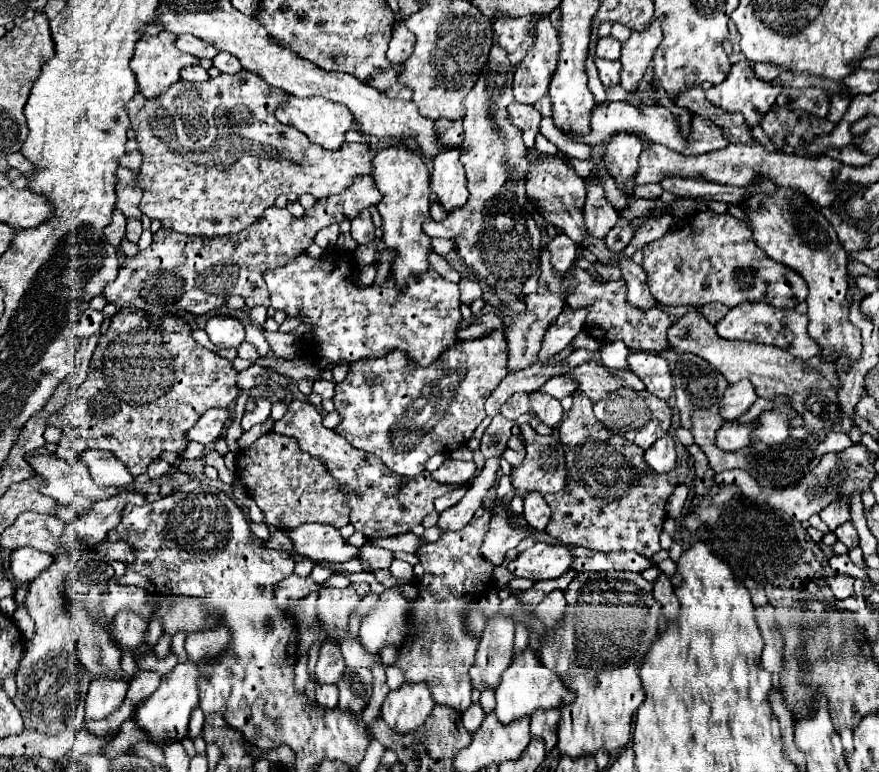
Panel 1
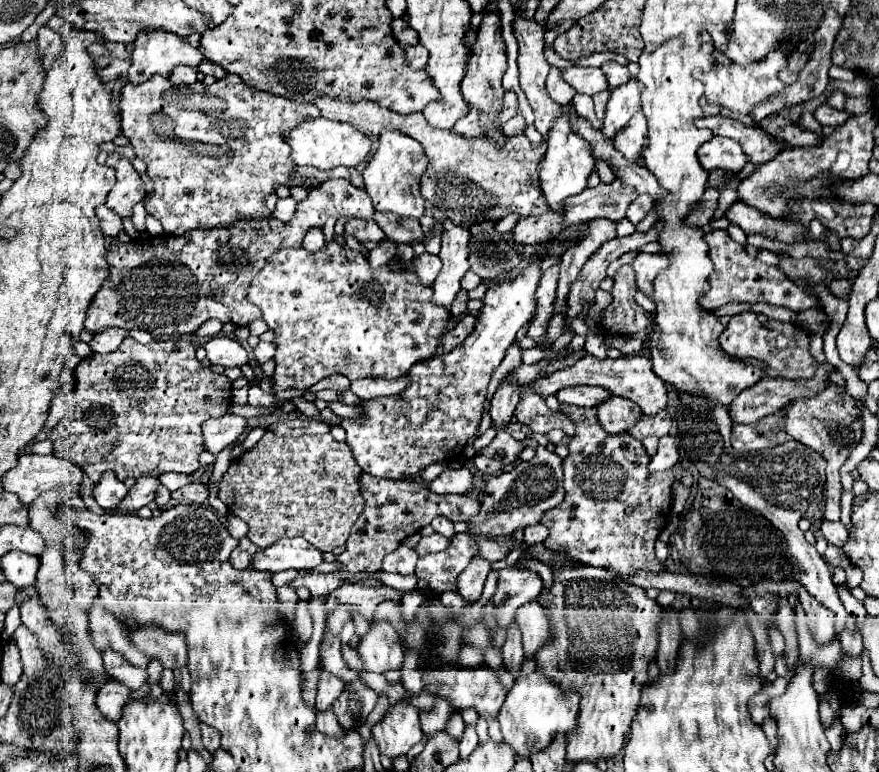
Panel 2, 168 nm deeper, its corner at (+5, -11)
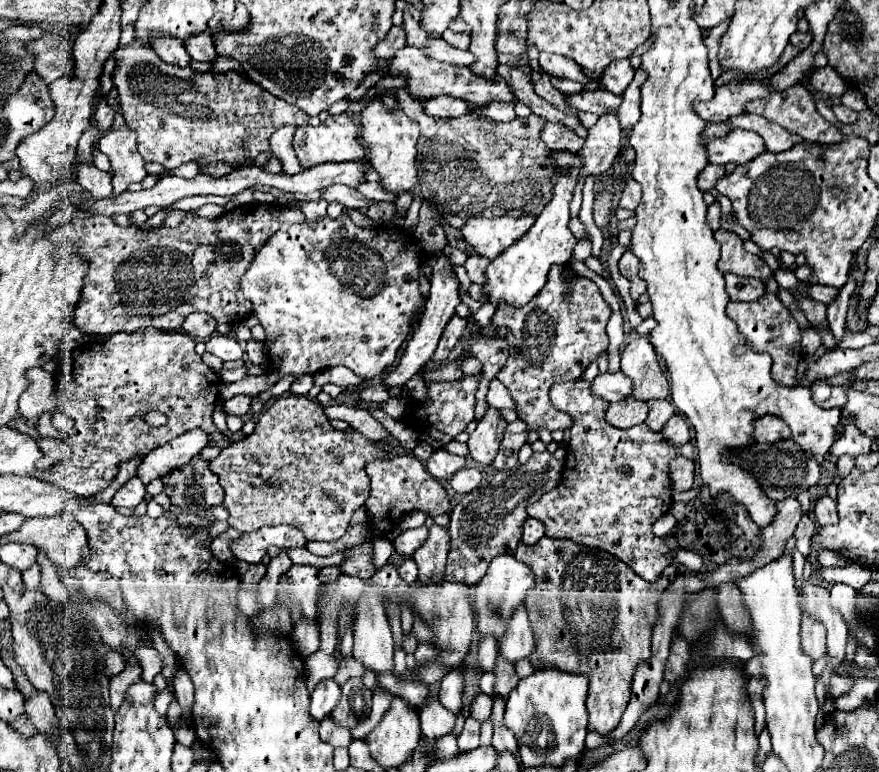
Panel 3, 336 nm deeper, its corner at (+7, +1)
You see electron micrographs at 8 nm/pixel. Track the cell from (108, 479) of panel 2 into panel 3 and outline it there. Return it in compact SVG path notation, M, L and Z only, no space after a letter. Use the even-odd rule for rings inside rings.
M135 476L125 486L121 486L117 490L111 504L113 506L123 506L123 508L137 508L143 502L143 498L145 498L145 484Z

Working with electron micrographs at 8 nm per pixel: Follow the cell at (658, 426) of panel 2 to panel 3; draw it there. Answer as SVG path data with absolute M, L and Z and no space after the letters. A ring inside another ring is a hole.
M649 400L649 418L647 418L647 426L653 432L661 432L663 424L667 424L667 420L675 414L675 406L669 400Z

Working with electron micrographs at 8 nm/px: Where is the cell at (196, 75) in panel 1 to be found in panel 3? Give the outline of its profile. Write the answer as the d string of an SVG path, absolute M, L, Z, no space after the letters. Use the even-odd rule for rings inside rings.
M155 36L151 40L151 48L159 54L161 60L175 66L189 66L191 56L185 50L183 40L175 40L175 36Z

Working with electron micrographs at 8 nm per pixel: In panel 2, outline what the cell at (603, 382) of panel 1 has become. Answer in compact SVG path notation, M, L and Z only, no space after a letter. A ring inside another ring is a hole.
M611 396L609 400L601 402L595 410L597 410L599 424L611 434L627 432L641 416L641 408L637 408L637 404L621 398L621 396L619 398Z

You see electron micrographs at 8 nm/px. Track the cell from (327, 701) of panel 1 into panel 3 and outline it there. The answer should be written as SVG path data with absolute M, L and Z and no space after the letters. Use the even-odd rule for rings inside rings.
M329 716L321 720L321 740L331 746L347 748L351 744L351 730L337 726Z

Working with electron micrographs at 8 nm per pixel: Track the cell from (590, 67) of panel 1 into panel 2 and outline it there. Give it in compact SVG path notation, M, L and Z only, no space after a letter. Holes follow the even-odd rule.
M595 158L595 167L600 177L600 181L605 184L610 184L615 179L608 165L601 159Z

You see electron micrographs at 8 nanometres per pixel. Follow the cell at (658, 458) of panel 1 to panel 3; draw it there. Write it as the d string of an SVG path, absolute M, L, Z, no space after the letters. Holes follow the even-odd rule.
M673 416L663 428L663 436L675 446L683 446L685 442L689 442L689 426L681 416Z

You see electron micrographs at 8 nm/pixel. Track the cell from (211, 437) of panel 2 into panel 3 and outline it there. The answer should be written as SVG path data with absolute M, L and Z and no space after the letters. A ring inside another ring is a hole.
M233 396L231 400L225 400L223 406L231 416L245 416L251 408L251 400L249 396Z

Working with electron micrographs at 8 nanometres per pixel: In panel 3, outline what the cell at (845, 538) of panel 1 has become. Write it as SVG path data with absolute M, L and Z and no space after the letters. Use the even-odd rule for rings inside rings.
M827 494L821 496L815 504L813 504L813 514L819 526L827 526L827 524L837 524L837 508L835 508L835 500L829 498Z

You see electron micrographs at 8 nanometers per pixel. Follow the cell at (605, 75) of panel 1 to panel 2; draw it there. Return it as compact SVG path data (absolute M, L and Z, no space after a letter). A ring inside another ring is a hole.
M567 68L563 70L563 78L581 94L597 94L597 92L607 92L609 90L609 82L605 80L605 74L601 72L601 68Z

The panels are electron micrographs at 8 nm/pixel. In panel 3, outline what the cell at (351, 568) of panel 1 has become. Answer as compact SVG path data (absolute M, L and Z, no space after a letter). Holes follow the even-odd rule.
M429 526L429 538L425 544L415 552L415 562L419 566L417 582L421 586L439 586L445 582L443 568L447 562L447 528Z

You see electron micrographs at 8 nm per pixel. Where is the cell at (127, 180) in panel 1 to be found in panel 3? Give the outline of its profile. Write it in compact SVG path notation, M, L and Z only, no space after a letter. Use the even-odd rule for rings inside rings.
M127 124L107 132L99 140L99 150L105 152L113 166L113 188L115 192L127 190L129 184L141 182L147 176L145 160L137 152L137 136Z

